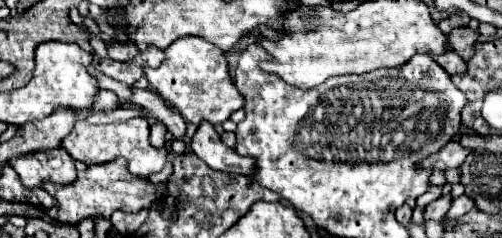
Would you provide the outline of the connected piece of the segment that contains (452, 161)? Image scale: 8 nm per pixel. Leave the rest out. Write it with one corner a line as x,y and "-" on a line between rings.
450,141
442,151
434,153
430,157
424,157
420,161
420,167
424,167
424,169
440,169
440,171
454,169
454,167
462,165
462,161
466,159
468,153
470,153
470,149
462,147
458,141

